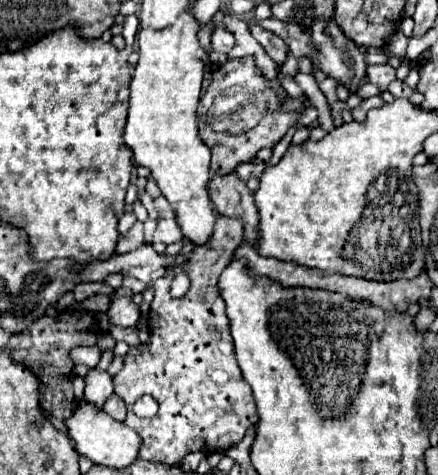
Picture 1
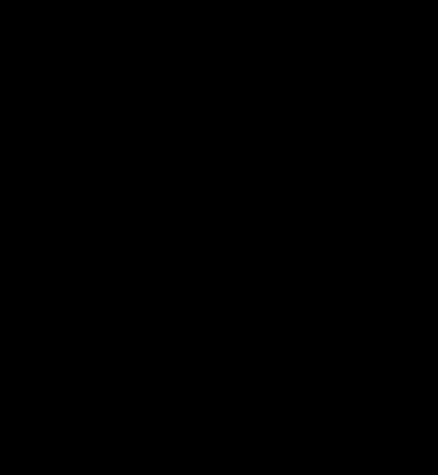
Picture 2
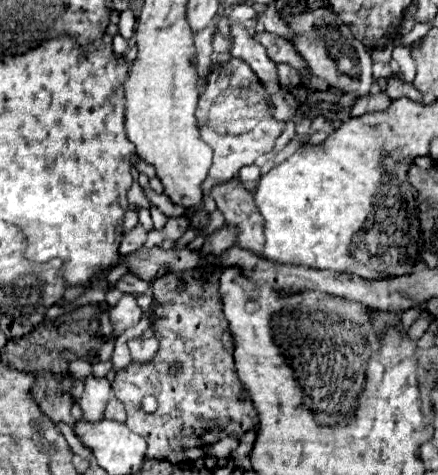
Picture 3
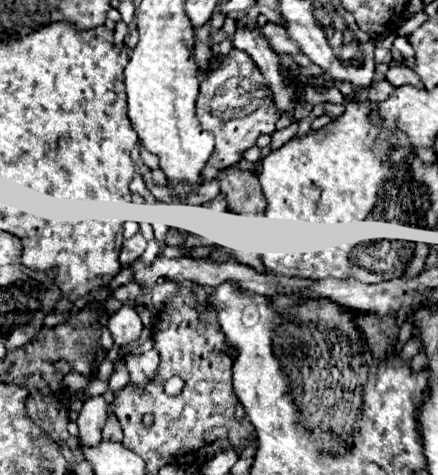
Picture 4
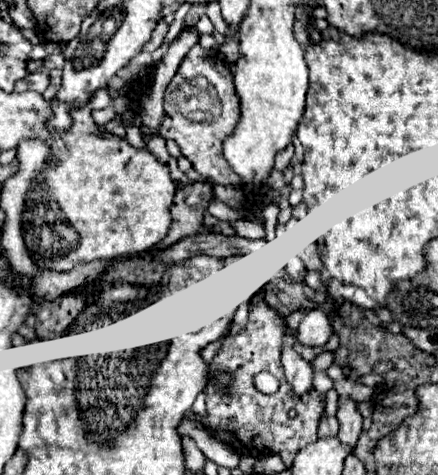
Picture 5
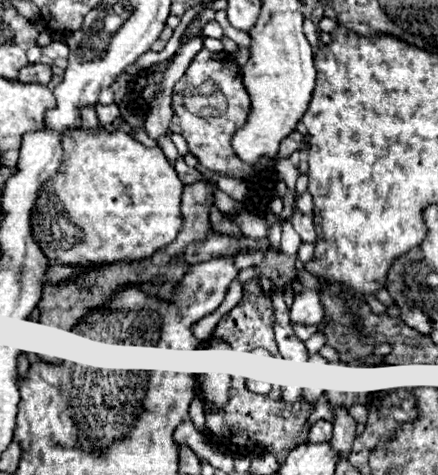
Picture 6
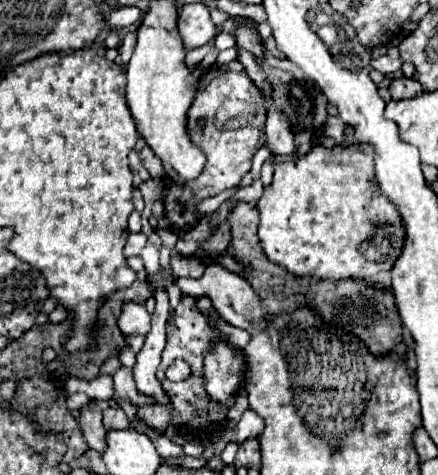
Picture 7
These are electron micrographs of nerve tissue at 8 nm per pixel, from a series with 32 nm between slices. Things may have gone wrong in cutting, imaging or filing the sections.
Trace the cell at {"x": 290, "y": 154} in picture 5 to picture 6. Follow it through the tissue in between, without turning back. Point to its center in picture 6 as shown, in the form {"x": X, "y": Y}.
{"x": 288, "y": 146}

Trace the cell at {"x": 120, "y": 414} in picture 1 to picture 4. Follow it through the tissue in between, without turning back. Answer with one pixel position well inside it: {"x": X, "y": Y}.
{"x": 112, "y": 431}

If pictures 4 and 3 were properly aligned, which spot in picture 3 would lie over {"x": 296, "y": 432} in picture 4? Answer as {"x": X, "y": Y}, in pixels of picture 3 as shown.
{"x": 298, "y": 413}

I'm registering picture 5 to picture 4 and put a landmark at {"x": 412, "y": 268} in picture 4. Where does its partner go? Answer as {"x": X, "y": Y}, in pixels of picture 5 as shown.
{"x": 23, "y": 259}

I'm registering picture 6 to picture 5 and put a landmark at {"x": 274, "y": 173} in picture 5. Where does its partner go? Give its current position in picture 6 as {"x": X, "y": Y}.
{"x": 279, "y": 161}

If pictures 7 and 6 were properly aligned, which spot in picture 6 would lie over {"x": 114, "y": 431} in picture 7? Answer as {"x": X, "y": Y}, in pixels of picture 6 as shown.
{"x": 321, "y": 446}

